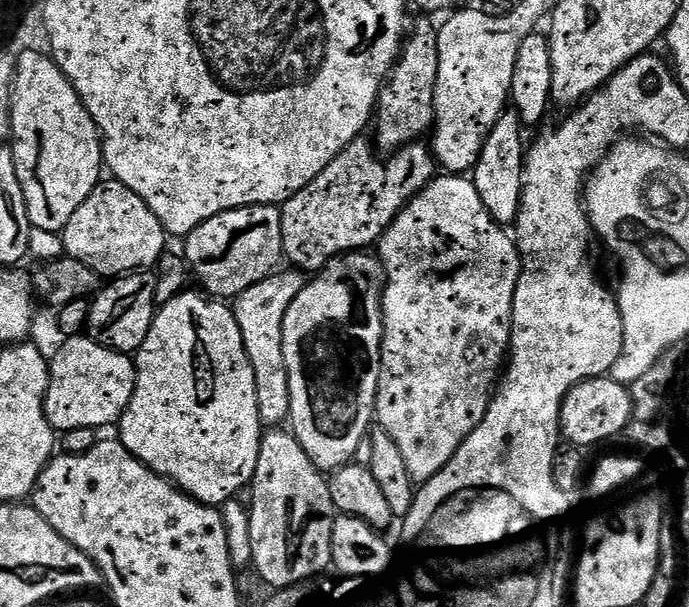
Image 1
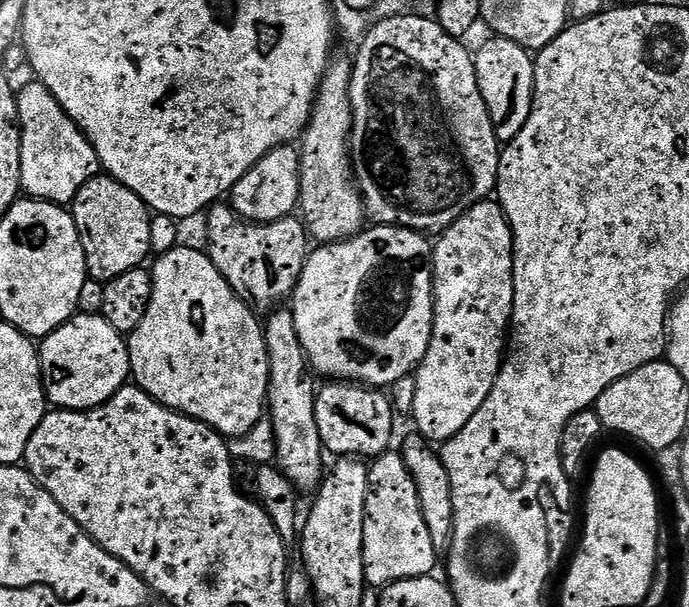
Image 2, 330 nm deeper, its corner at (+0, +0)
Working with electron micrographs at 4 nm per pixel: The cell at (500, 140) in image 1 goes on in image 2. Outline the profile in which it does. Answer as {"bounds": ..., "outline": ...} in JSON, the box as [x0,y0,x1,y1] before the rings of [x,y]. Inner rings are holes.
{"bounds":[475,37,535,143],"outline":[[[490,37],[475,53],[475,76],[478,78],[478,88],[490,114],[491,125],[500,143],[512,141],[522,132],[532,109],[535,61],[531,53],[516,42]]]}

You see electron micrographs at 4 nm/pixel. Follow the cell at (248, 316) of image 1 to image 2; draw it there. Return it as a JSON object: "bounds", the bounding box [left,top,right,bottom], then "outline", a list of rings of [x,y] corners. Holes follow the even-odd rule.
{"bounds":[207,202,310,314],"outline":[[[217,202],[207,209],[208,216],[208,257],[214,262],[218,274],[248,304],[249,308],[260,314],[267,314],[283,305],[296,289],[298,278],[302,274],[305,262],[310,255],[310,237],[307,227],[299,215],[293,214],[273,224],[253,224],[236,213],[231,203]]]}

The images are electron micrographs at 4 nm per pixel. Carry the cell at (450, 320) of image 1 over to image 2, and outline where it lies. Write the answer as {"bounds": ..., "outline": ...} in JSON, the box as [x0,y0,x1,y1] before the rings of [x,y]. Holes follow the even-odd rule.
{"bounds":[412,199,514,445],"outline":[[[491,199],[481,200],[473,208],[465,210],[449,228],[439,233],[432,249],[432,297],[434,298],[434,322],[432,323],[432,337],[430,346],[426,350],[426,358],[422,358],[419,368],[414,373],[416,389],[412,392],[412,416],[416,419],[415,431],[426,437],[433,445],[443,445],[445,440],[454,438],[478,414],[482,402],[490,398],[490,390],[494,390],[494,382],[500,373],[500,366],[506,355],[506,341],[510,336],[510,325],[512,323],[512,307],[514,306],[514,258],[512,257],[512,228],[508,224],[506,214],[500,209],[499,203]]]}

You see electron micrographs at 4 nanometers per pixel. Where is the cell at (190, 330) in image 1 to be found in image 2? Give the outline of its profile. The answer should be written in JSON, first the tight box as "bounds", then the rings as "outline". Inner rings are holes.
{"bounds":[127,247,270,438],"outline":[[[184,247],[171,248],[169,252],[163,253],[157,259],[160,261],[156,265],[151,265],[152,297],[150,298],[150,306],[146,310],[146,318],[142,318],[142,326],[138,326],[138,330],[134,330],[127,337],[130,366],[132,367],[131,379],[134,381],[135,387],[140,388],[146,394],[150,394],[150,398],[154,398],[159,404],[165,404],[170,410],[180,412],[198,422],[206,422],[206,426],[210,426],[225,438],[242,436],[253,430],[254,426],[260,420],[265,419],[266,416],[270,366],[267,358],[267,344],[264,341],[264,328],[260,320],[259,322],[256,321],[258,319],[257,313],[249,308],[245,300],[238,298],[238,294],[234,294],[234,290],[226,282],[226,278],[222,278],[222,274],[218,274],[218,270],[212,259],[208,257],[207,251],[200,249],[199,252],[196,248]]]}

